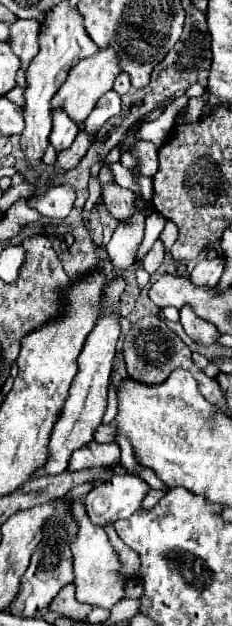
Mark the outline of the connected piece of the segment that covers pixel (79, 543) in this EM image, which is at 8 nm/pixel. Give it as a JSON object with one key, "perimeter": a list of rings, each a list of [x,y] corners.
{"perimeter":[[[74,500],[68,504],[70,514],[76,518],[78,524],[78,532],[76,538],[72,538],[72,554],[74,554],[74,586],[76,586],[76,600],[78,602],[86,602],[92,606],[100,606],[100,608],[112,608],[118,600],[124,598],[124,580],[118,574],[118,556],[114,552],[114,548],[108,542],[106,532],[96,526],[94,522],[90,522],[86,510],[84,510],[84,502],[82,500]]]}

